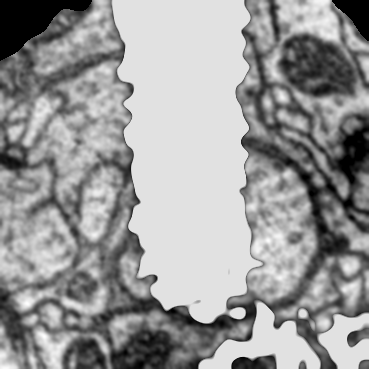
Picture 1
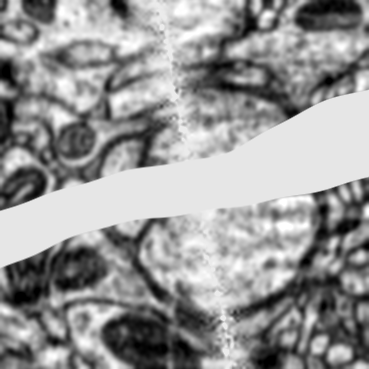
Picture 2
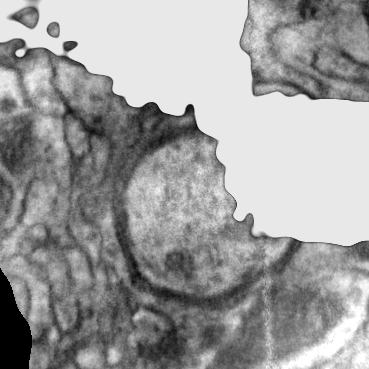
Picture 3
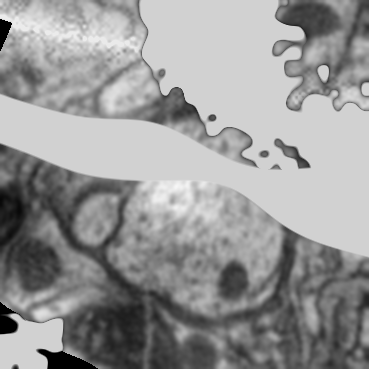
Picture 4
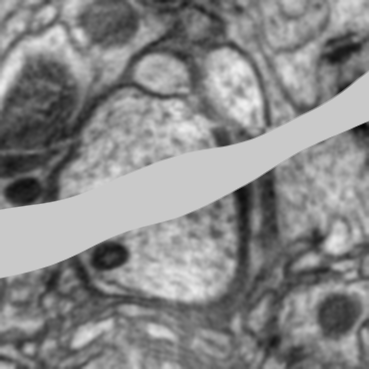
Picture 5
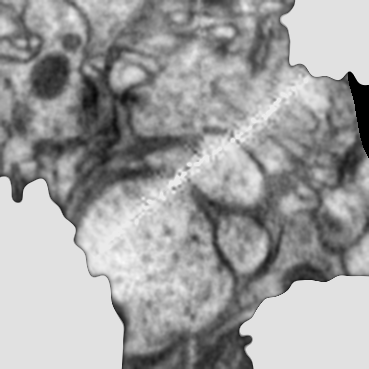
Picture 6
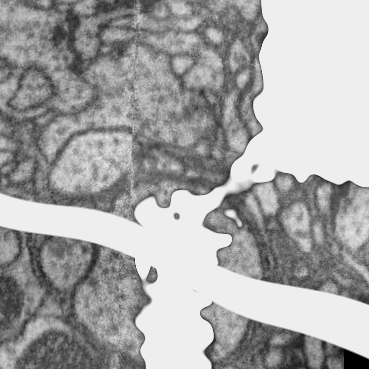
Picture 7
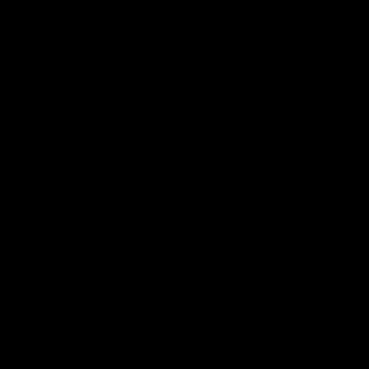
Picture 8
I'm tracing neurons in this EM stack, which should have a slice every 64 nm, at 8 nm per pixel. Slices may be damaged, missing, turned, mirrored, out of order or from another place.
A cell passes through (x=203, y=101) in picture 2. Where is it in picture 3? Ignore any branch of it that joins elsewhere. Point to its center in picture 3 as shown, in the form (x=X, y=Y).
(x=204, y=212)

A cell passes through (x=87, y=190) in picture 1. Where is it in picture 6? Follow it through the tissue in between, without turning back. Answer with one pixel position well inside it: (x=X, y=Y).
(x=228, y=176)

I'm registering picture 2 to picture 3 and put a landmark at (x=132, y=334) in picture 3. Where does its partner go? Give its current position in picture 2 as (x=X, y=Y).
(x=302, y=332)

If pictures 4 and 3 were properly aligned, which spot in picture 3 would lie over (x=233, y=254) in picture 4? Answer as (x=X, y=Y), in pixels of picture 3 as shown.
(x=181, y=240)

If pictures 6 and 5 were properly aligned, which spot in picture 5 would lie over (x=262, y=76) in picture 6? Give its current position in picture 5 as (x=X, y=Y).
(x=311, y=48)

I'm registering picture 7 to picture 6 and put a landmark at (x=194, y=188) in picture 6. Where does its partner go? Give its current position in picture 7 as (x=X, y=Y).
(x=123, y=178)

